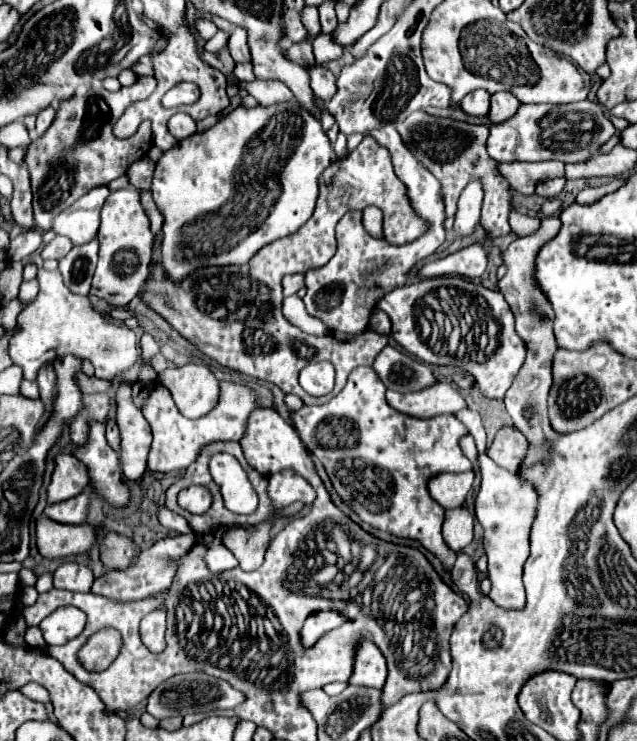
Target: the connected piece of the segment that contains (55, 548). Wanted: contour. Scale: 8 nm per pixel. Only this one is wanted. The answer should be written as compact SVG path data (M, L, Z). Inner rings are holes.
M41 514L35 522L37 550L43 558L63 558L69 554L87 552L95 542L93 526L79 524L61 524L45 514Z

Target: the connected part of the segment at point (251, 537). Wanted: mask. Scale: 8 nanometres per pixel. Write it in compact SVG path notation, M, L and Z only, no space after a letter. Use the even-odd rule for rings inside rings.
M271 522L259 524L255 528L257 530L253 530L253 534L245 534L243 530L235 530L233 534L229 534L225 538L225 544L229 546L229 550L233 550L235 558L239 560L241 570L245 570L245 572L253 572L253 570L257 570L257 566L261 566L263 556L265 556L265 548L269 546Z

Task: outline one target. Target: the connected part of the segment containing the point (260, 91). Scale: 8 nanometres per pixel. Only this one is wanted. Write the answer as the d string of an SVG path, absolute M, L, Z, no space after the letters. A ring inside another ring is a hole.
M255 80L255 82L249 82L245 90L263 106L287 102L293 98L291 90L283 82L277 82L277 80Z

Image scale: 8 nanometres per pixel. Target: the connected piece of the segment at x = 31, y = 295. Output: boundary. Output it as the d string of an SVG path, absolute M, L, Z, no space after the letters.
M37 278L30 281L23 281L17 298L23 300L25 303L31 303L38 295L38 292L39 284Z

